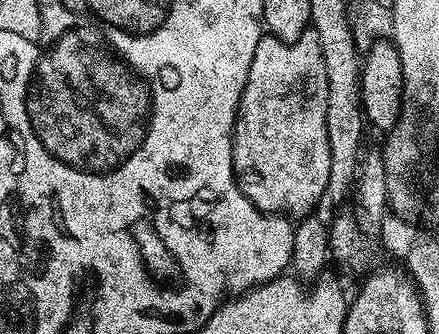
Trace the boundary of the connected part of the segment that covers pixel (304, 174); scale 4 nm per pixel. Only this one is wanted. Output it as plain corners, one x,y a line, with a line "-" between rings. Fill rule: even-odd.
308,29
307,31
301,33
301,37
297,37
297,41
292,43
286,43
281,41
277,37
272,35
264,34
264,37
261,41
257,41
257,53
253,53
253,65
249,65
249,77
243,83
243,92
241,93
241,101
239,102
239,116
235,119
235,137
231,141
231,156
235,162
235,177
239,184
239,188
243,190
243,196
249,200
258,211
264,213
282,213
288,217
306,217
316,210
315,206
319,202
324,202
327,186
329,185
329,132
325,130
325,105
327,104
327,98
329,97
329,80
325,77
325,57
321,57
321,45
319,44
319,38
317,33
313,29

